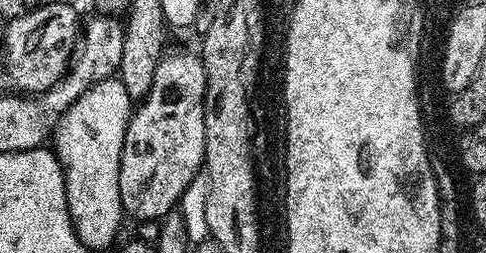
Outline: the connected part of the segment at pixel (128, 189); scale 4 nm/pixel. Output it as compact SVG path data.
M171 49L161 60L156 68L156 77L152 80L152 88L146 93L145 98L141 99L133 107L128 124L128 132L124 136L124 152L120 156L120 200L122 209L132 219L137 221L152 221L154 219L163 219L179 205L184 196L185 189L192 183L192 180L199 171L203 169L206 160L206 73L201 57L190 50Z

